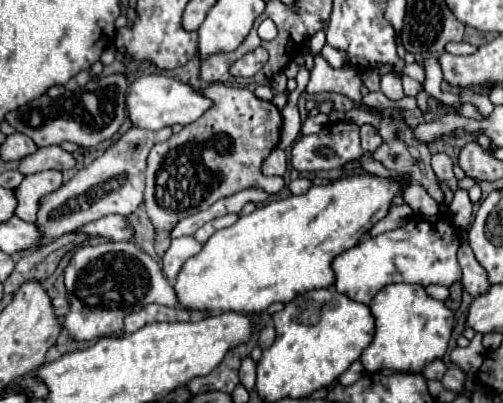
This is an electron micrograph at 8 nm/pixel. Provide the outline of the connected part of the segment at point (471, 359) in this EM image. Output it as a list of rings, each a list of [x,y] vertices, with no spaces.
[[[476,333],[476,336],[470,340],[468,348],[454,348],[450,354],[450,360],[458,364],[464,372],[476,372],[486,356],[486,350],[482,346],[482,337],[482,334]]]

